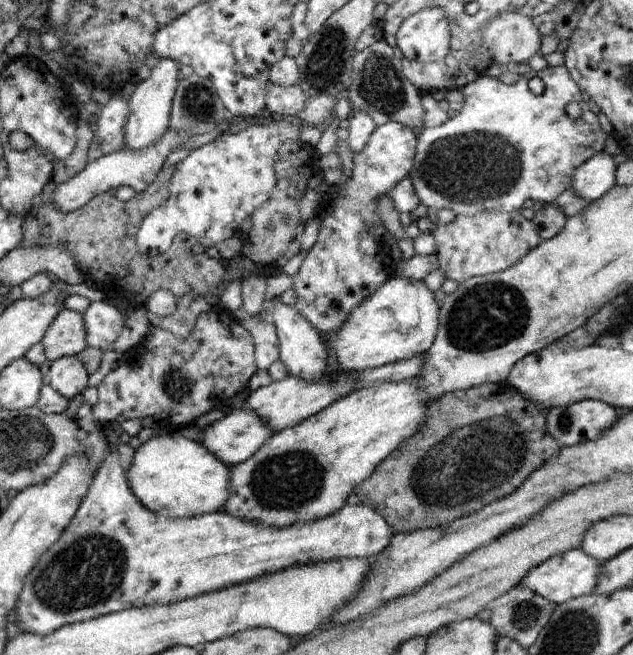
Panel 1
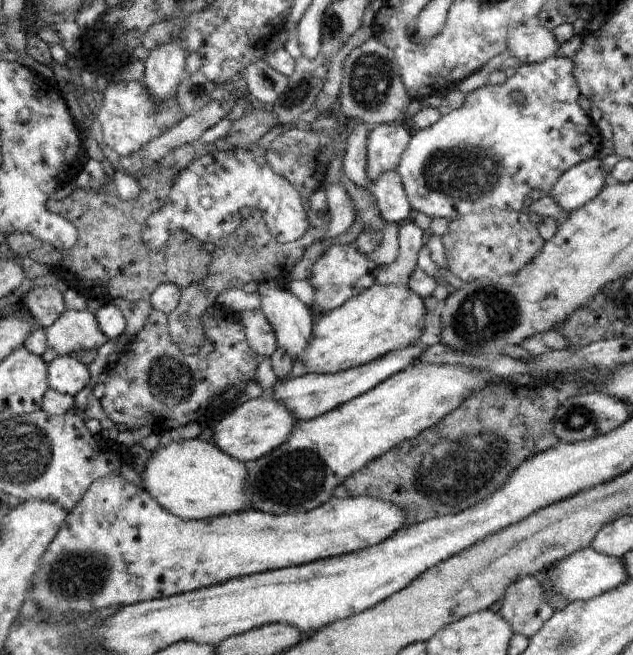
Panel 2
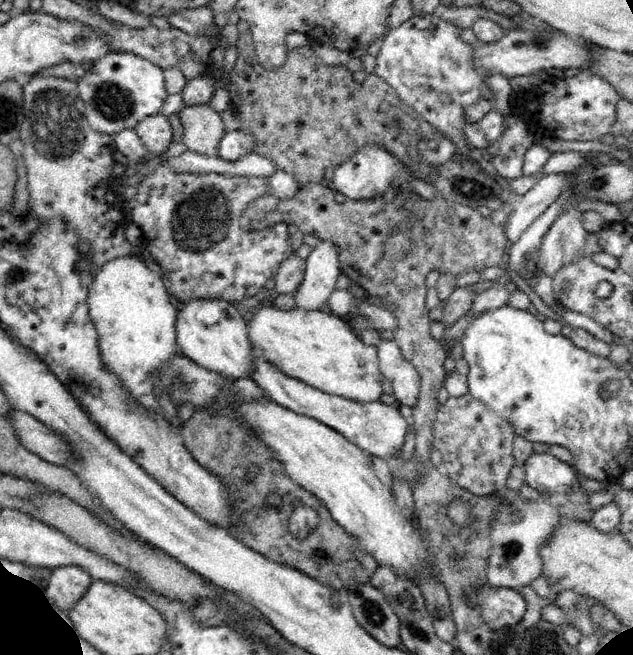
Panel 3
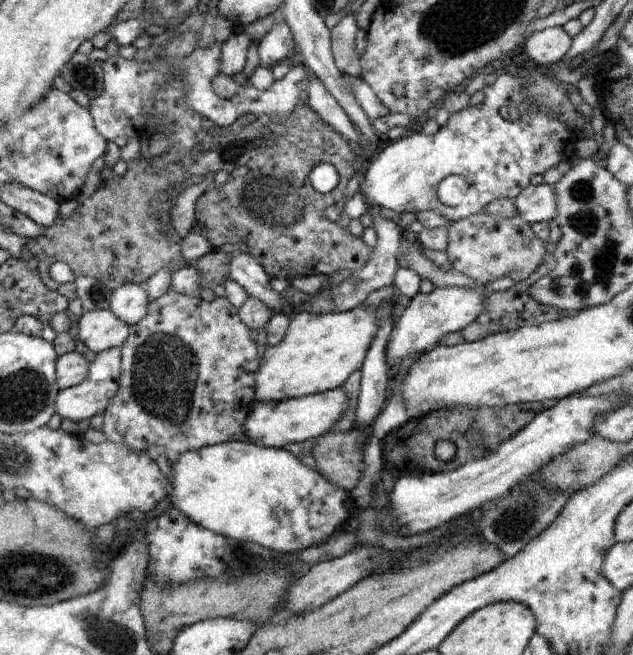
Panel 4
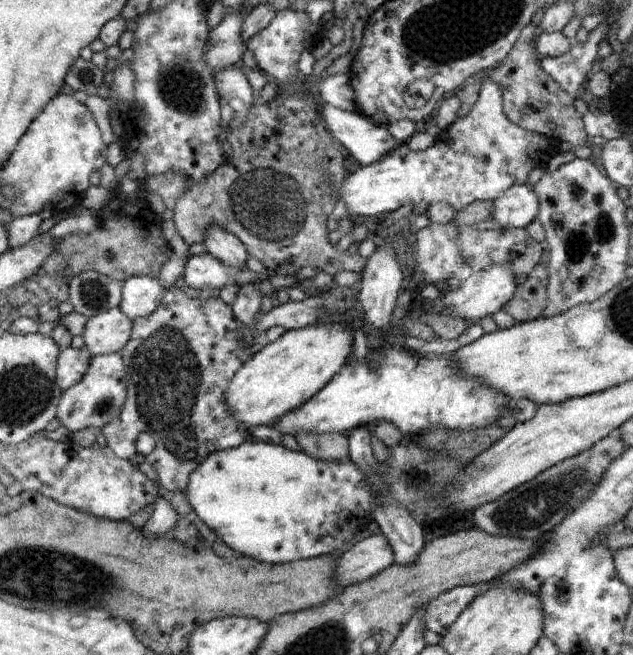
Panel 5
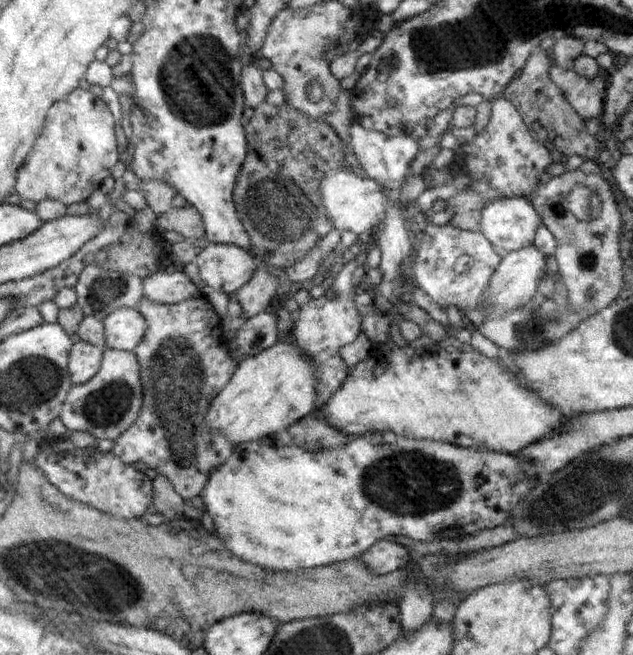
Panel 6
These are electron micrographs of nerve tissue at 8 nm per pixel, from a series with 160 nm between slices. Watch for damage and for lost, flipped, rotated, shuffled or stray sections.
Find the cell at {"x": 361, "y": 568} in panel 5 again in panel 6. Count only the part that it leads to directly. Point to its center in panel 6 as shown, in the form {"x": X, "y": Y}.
{"x": 386, "y": 557}

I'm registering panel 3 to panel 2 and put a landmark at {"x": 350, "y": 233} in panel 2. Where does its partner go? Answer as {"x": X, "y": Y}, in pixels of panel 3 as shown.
{"x": 415, "y": 310}

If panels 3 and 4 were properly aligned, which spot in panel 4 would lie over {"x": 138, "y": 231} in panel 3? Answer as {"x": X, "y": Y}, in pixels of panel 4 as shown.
{"x": 145, "y": 436}

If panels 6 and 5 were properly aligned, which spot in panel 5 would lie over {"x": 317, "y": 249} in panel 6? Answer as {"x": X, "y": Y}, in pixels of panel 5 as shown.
{"x": 304, "y": 246}

